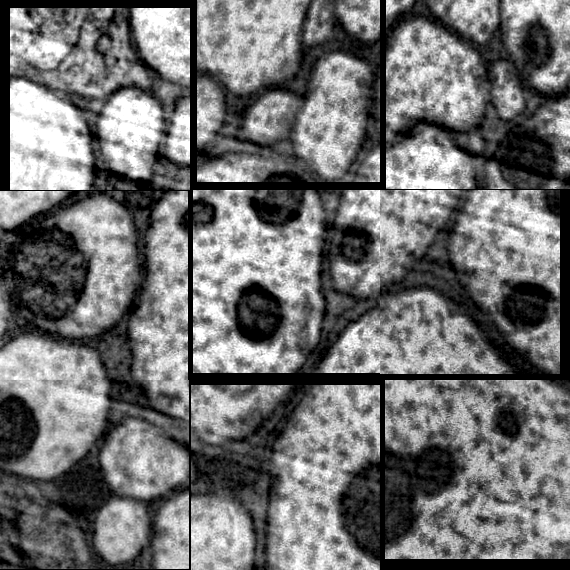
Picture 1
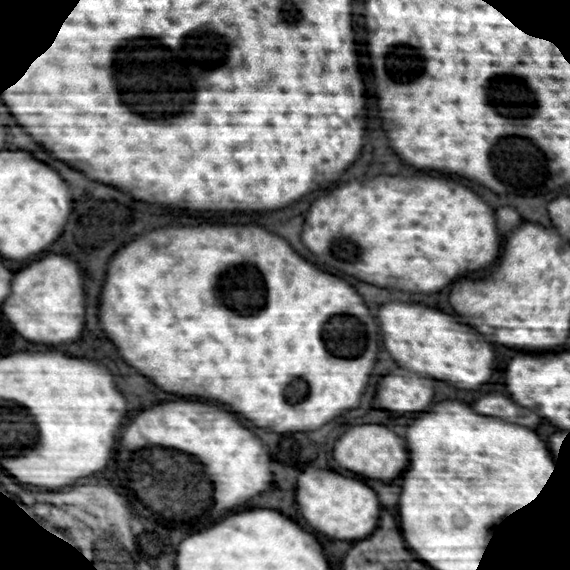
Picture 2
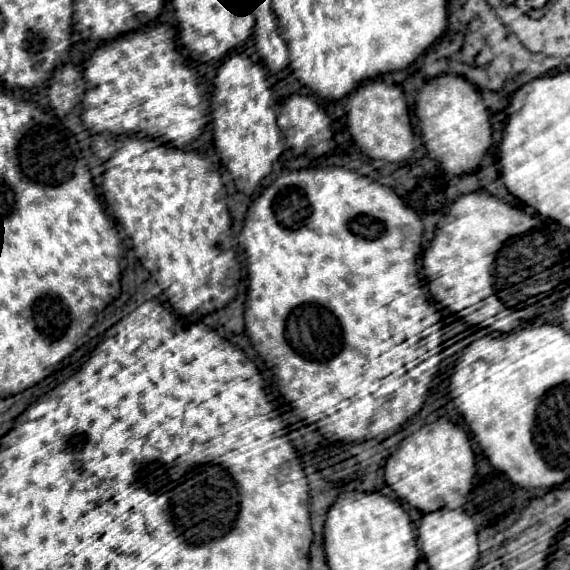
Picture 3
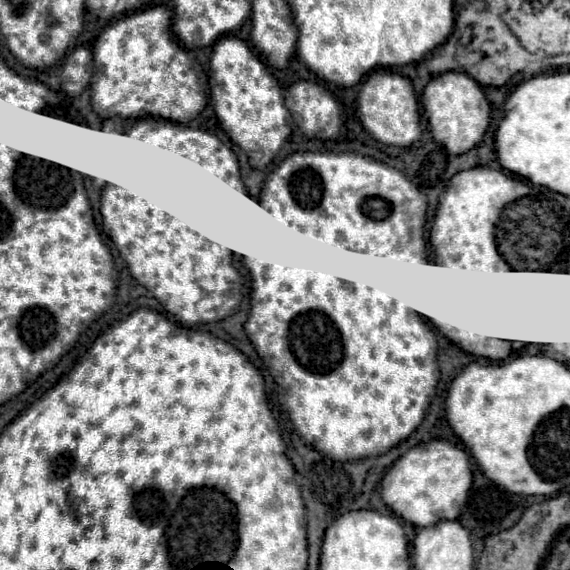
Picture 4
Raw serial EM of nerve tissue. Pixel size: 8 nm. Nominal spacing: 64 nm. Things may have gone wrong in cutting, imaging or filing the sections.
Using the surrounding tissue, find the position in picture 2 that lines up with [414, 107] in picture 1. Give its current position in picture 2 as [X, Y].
[497, 290]

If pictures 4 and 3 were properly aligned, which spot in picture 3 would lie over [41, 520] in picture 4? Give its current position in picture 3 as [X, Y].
[54, 491]

